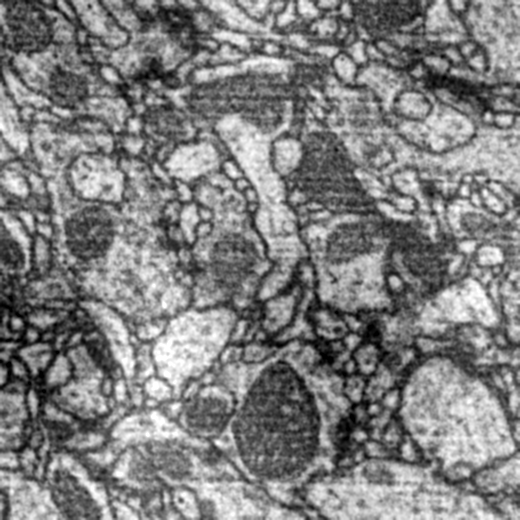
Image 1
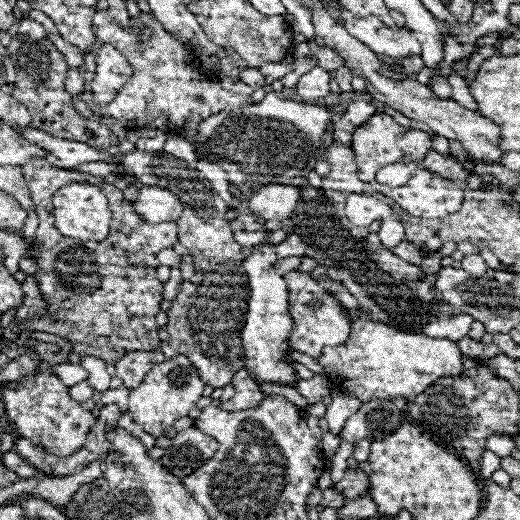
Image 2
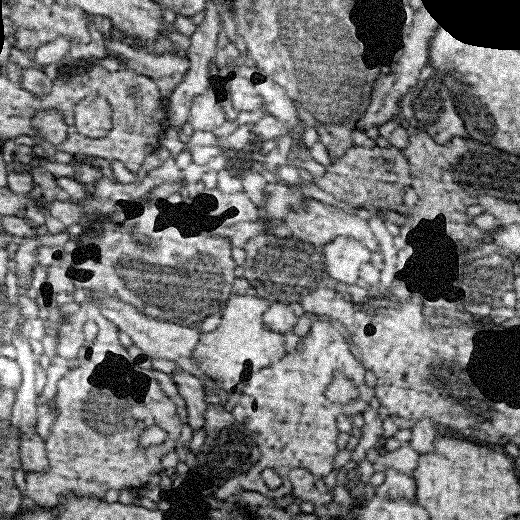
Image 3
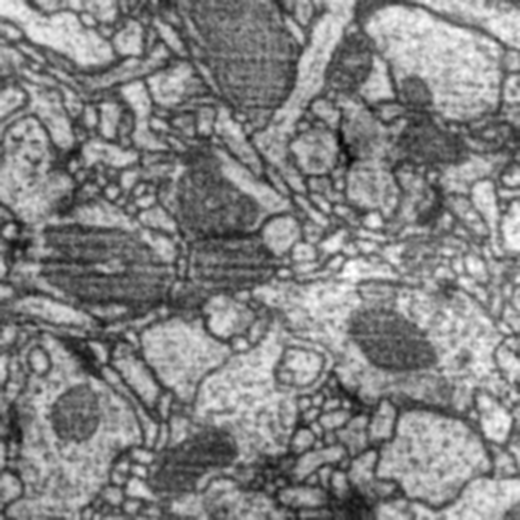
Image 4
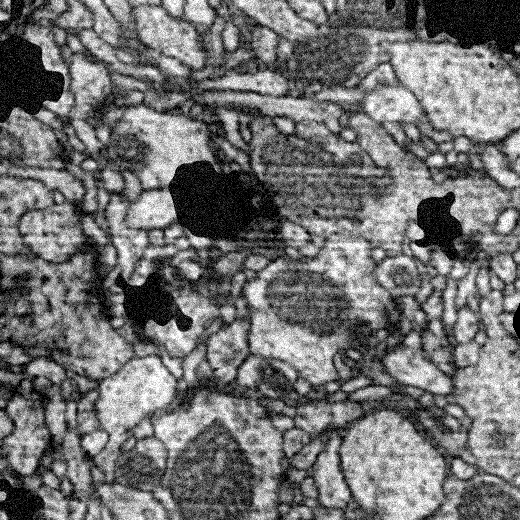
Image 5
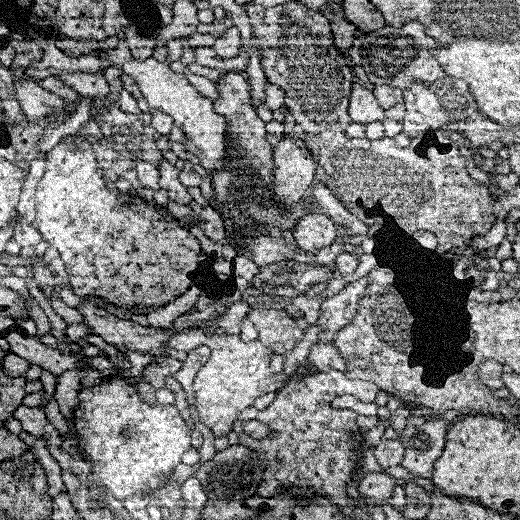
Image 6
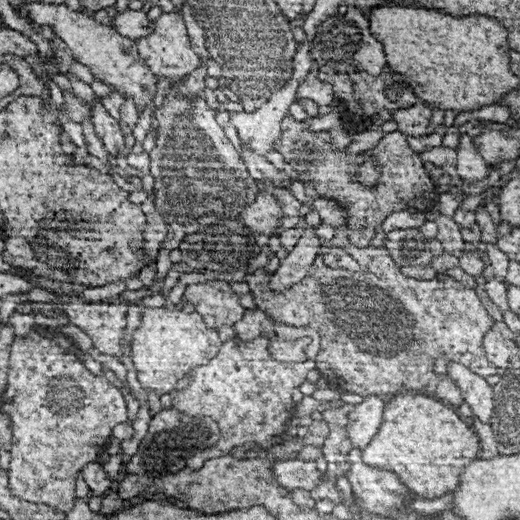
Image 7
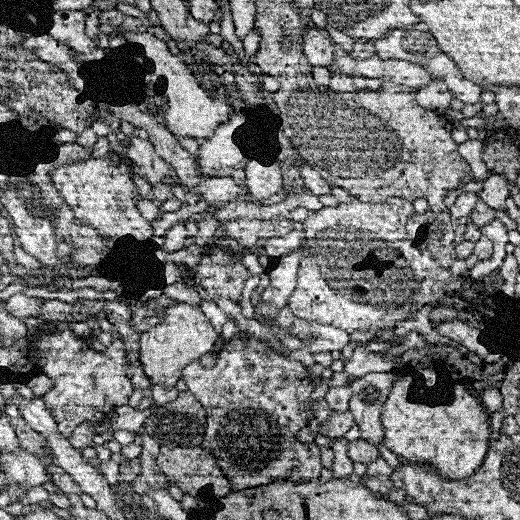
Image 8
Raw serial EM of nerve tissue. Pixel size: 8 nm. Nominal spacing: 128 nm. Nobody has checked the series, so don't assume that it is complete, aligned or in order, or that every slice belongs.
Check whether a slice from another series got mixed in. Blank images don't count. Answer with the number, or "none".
none

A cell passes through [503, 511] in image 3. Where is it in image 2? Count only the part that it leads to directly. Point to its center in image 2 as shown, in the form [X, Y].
[408, 472]

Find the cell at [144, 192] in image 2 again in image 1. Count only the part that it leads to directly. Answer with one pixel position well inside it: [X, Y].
[187, 163]

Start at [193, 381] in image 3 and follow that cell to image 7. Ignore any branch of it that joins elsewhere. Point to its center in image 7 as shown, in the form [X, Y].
[105, 322]

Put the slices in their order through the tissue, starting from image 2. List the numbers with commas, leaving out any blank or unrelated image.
2, 1, 5, 8, 6, 7, 4, 3

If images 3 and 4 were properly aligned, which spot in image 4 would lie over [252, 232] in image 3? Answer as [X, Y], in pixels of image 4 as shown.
[191, 223]

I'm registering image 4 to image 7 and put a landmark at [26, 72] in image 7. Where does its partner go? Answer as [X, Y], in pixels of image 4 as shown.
[35, 91]

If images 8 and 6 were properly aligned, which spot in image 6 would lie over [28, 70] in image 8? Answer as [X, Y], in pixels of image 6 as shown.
[69, 132]

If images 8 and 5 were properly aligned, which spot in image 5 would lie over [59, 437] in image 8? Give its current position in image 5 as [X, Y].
[19, 474]

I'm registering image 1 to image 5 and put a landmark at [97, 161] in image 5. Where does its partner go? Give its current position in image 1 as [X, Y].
[158, 102]

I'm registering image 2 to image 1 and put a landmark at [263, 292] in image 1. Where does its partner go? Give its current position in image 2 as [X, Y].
[243, 337]

